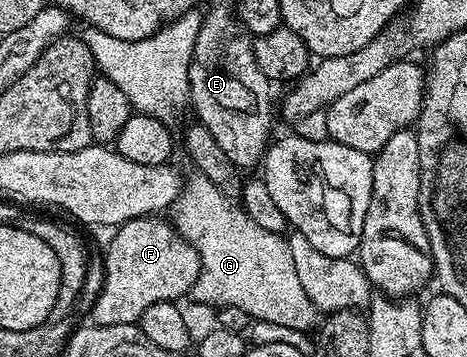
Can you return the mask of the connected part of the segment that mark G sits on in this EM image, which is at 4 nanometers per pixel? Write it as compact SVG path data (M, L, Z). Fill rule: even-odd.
M198 171L182 182L179 197L169 208L169 220L177 232L187 240L187 244L199 256L199 274L191 287L190 300L200 301L203 305L214 307L241 307L256 322L268 321L283 329L311 329L317 325L317 310L297 279L296 268L290 255L290 248L280 234L265 231L249 219L246 211L232 198L227 197L205 175Z

